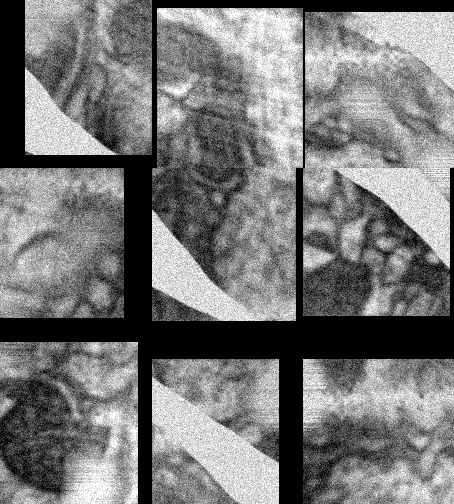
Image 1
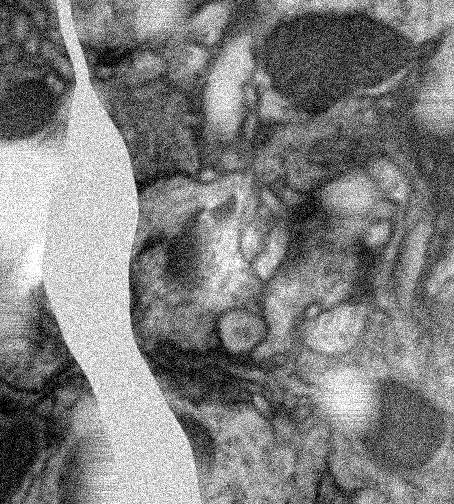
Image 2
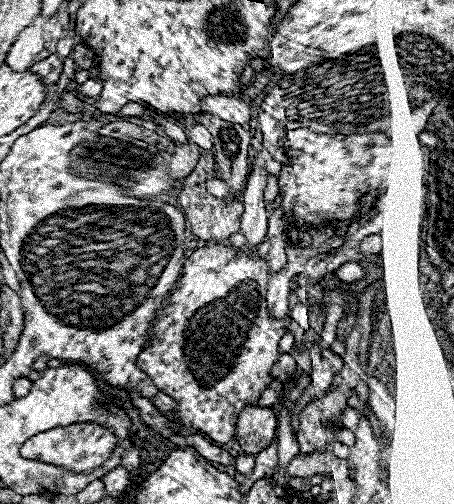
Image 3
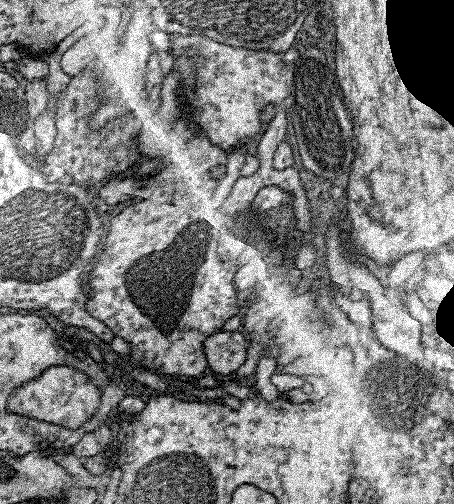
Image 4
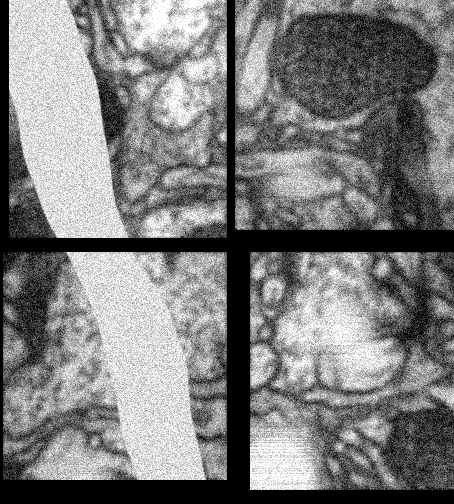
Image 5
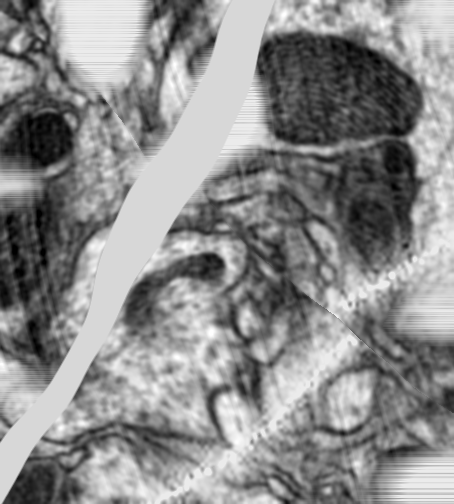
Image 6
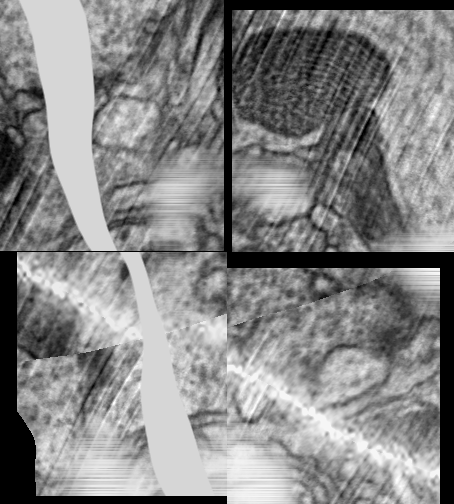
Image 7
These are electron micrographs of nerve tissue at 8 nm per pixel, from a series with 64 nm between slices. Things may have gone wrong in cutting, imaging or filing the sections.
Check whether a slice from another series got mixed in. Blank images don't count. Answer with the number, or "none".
none

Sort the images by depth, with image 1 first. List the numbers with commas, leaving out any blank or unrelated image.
1, 3, 4, 2, 6, 5, 7

